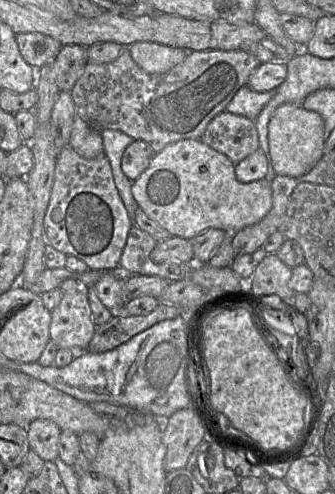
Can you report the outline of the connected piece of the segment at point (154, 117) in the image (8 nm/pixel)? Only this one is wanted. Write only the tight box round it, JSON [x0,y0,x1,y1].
[71,49,260,153]

